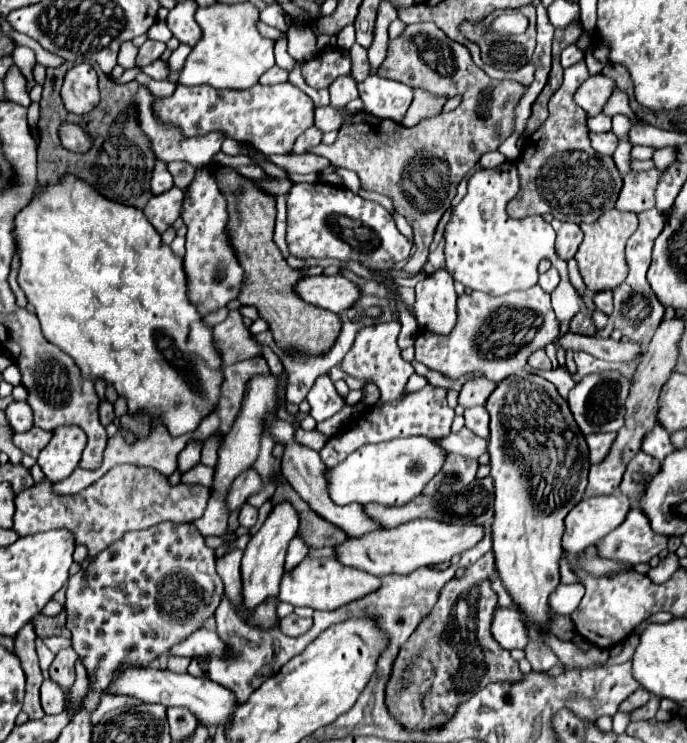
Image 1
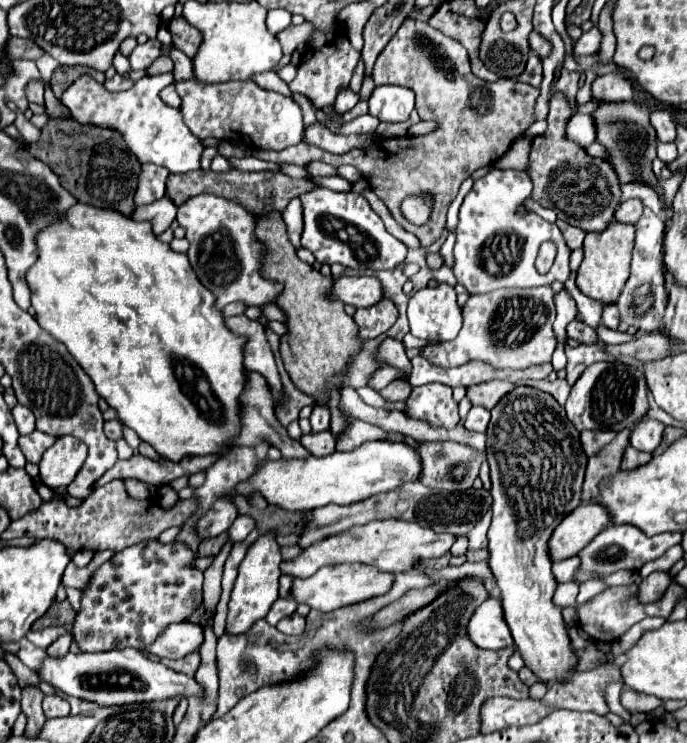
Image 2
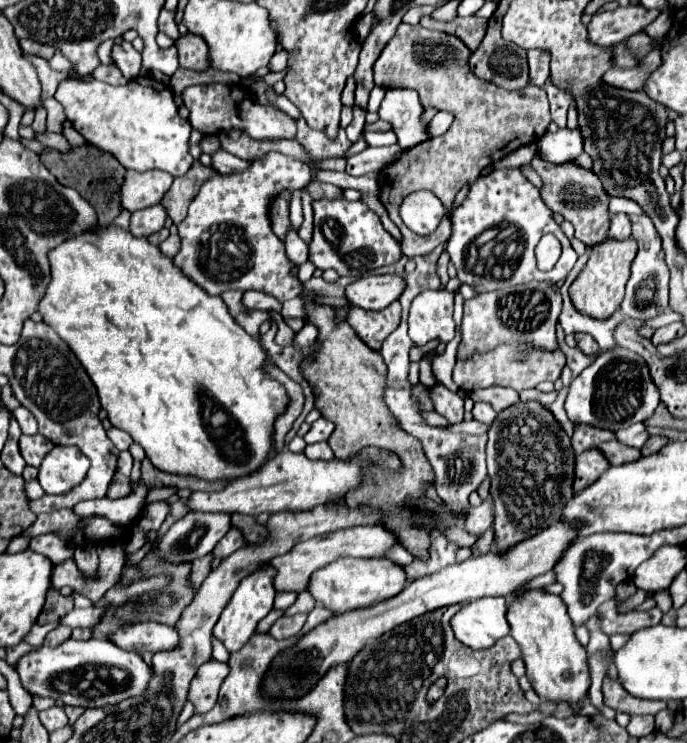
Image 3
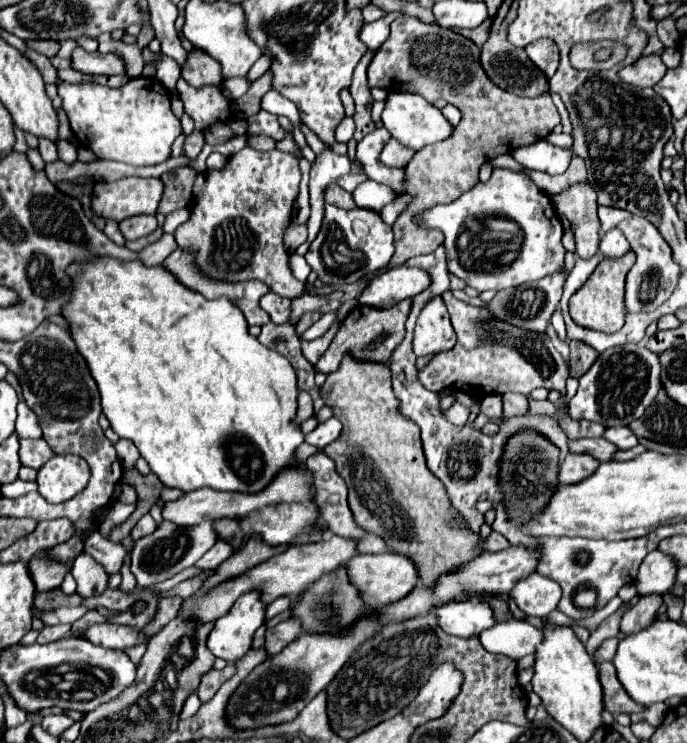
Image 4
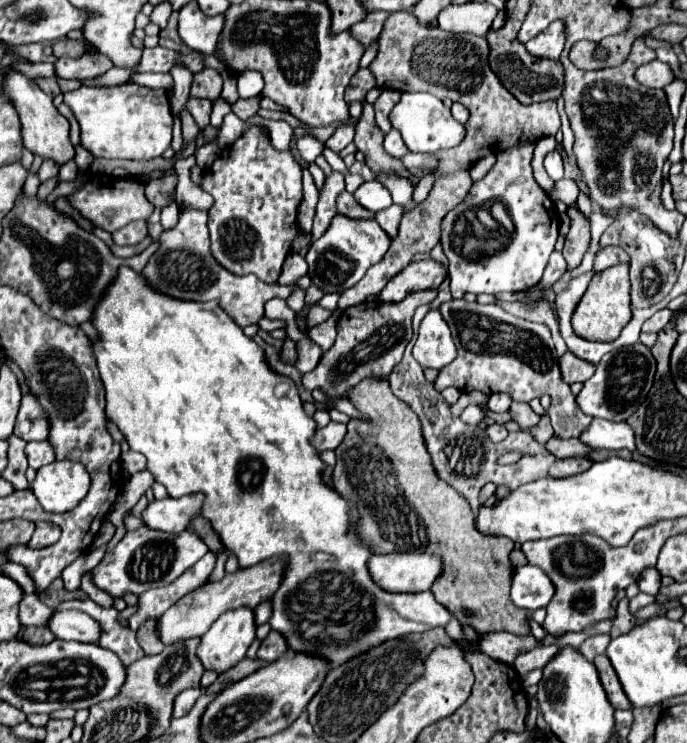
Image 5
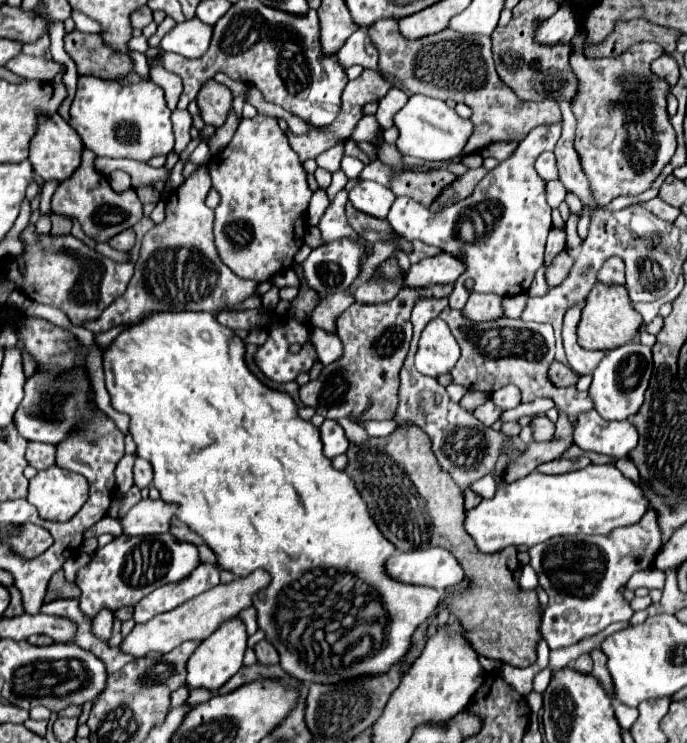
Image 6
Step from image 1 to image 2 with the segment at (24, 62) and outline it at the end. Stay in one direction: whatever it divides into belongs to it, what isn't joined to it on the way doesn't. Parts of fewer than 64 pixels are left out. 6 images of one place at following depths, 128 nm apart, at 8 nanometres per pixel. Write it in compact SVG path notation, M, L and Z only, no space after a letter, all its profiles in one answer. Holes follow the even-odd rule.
M34 80L26 86L26 94L28 94L30 102L36 102L36 104L44 106L44 86L38 80Z

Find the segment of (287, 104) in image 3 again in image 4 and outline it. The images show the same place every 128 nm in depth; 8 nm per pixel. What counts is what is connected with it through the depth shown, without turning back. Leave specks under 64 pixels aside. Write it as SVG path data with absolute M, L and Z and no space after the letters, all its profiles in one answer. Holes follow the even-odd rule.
M300 122L300 129L316 156L321 154L325 148L325 144L302 122Z

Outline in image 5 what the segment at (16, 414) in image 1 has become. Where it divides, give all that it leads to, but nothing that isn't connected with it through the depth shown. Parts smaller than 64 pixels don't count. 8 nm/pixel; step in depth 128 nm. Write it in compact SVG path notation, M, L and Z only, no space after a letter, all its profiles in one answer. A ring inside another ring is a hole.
M26 392L22 396L22 406L16 418L14 434L26 442L40 442L48 438L48 416L44 416L44 410L40 408L40 402L32 392Z

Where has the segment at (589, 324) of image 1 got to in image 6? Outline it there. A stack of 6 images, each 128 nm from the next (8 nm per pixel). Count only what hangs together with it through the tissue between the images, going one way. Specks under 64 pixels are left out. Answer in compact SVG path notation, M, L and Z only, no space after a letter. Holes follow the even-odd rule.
M552 362L552 366L548 368L548 380L554 386L560 388L560 386L572 386L572 384L576 384L578 376L568 366L564 366L560 362Z

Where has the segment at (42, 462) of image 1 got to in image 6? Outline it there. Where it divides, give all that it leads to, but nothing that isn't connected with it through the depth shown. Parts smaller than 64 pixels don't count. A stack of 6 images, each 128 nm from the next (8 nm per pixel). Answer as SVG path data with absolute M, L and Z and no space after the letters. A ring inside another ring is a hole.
M58 466L38 472L28 486L28 502L38 510L40 518L50 522L70 520L86 500L86 478Z

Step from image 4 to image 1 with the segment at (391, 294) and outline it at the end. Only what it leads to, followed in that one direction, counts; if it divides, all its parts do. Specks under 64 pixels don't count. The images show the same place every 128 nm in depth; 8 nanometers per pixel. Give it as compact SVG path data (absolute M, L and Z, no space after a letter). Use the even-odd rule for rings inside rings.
M342 274L308 276L296 284L296 292L306 302L336 314L344 314L344 310L352 308L362 296L360 288L356 288L356 284L352 284L352 280Z

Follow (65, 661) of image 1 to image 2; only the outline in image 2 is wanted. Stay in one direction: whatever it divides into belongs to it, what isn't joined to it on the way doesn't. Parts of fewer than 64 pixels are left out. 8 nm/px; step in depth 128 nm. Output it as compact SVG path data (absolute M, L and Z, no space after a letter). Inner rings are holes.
M64 634L60 638L56 638L48 648L46 652L50 656L64 656L68 650L70 650L70 644L72 644L72 634Z

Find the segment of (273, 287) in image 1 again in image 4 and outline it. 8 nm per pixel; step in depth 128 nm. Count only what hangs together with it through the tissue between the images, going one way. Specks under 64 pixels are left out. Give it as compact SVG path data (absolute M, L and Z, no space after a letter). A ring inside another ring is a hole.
M346 356L340 368L330 374L326 384L320 388L320 396L334 410L334 416L344 424L340 438L328 444L324 454L336 462L338 474L348 484L348 506L354 522L362 530L380 536L392 552L410 556L426 588L434 586L440 576L454 572L484 552L480 534L466 528L462 516L452 508L448 492L444 492L444 484L440 484L432 472L428 472L428 466L424 464L420 428L416 428L412 420L406 420L406 416L400 416L400 400L396 400L392 392L388 364L360 362L352 360L352 356Z

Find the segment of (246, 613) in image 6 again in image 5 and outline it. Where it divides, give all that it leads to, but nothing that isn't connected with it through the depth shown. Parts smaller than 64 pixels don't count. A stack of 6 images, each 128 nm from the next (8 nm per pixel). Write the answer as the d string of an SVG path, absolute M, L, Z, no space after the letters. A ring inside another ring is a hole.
M264 602L264 604L258 604L258 606L256 606L256 610L254 610L254 622L256 622L256 626L260 626L260 624L268 622L270 614L272 614L272 608L270 608L270 602Z

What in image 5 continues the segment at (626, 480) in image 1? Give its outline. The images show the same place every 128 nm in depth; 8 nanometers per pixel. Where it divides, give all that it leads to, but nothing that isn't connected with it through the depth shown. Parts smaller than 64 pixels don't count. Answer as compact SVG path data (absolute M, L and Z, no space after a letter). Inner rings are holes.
M552 436L546 444L548 452L552 452L556 458L570 458L570 456L586 456L592 448L582 444L578 438L560 438Z

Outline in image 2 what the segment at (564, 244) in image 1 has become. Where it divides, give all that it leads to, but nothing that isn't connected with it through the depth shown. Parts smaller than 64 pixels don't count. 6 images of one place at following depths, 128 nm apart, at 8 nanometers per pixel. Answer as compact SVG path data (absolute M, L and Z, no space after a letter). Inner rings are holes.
M558 220L556 224L558 224L558 228L562 230L564 240L566 240L566 244L568 244L568 248L570 248L570 250L576 250L576 248L580 248L580 246L582 246L584 236L586 236L586 232L584 232L584 230L580 230L580 228L576 228L576 226L570 226L570 224L566 224L564 220Z

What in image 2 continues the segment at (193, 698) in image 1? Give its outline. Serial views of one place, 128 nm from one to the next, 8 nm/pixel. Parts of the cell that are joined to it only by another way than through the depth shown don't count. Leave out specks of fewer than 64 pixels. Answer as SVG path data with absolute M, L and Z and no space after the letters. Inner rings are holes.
M118 648L108 652L68 652L64 656L46 656L38 670L42 682L52 684L66 696L90 700L100 706L122 706L134 702L150 702L174 696L202 696L202 688L194 678L172 672L160 662L152 662L144 652L136 648Z

